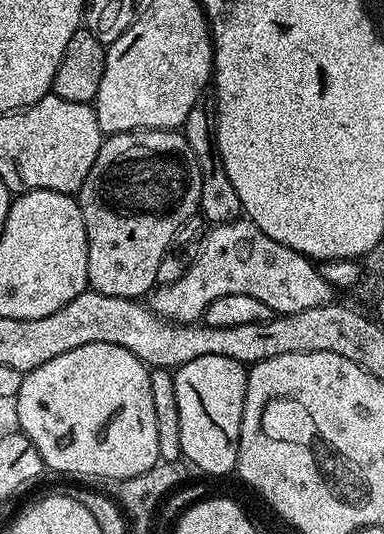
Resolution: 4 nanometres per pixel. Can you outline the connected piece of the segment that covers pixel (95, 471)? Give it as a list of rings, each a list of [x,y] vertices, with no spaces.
[[[94,342],[90,346],[78,346],[78,350],[70,350],[66,354],[58,354],[58,358],[50,358],[42,366],[38,366],[32,372],[24,373],[24,381],[16,395],[18,404],[19,431],[38,450],[38,454],[44,460],[45,469],[56,472],[69,472],[72,476],[97,476],[101,482],[109,480],[121,480],[122,478],[134,478],[134,474],[142,474],[150,470],[160,460],[158,454],[158,422],[154,422],[154,397],[150,394],[149,369],[130,350],[126,350],[117,344],[106,342]]]

